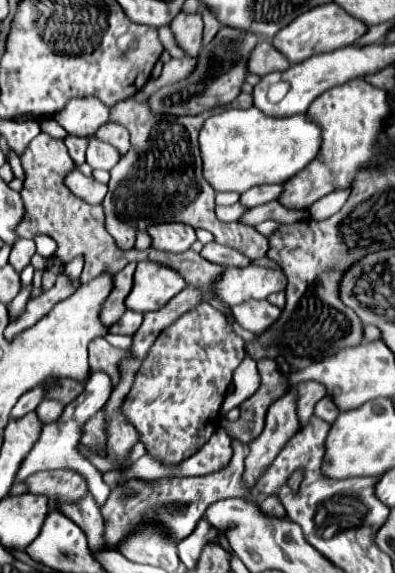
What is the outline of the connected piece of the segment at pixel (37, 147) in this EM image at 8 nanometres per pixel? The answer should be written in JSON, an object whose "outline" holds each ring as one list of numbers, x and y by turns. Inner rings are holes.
{"outline":[[38,135,28,145,28,149,24,151,22,167,26,171,24,189,20,193,22,201,24,201,24,219,16,227,18,237,34,239,40,233,52,237,58,245,54,257,58,257,62,263,70,263,74,257,82,255,84,257,84,269,80,273,82,283,92,281,96,275,100,275,106,269,112,269,112,271,118,273,130,261,158,261,158,263,164,263,164,265,180,271,182,277,190,285,198,285,202,289,208,287,212,283,212,279,218,279,220,273,224,271,224,267,208,263,206,259,202,259,192,249,188,249,184,253,176,253,176,255,156,251,154,247,146,249,146,251,138,251,134,247,132,249,120,249,116,245,116,241,104,229,104,209,102,209,102,205,90,205,90,203,82,201,80,197,76,197,64,185,66,175,72,173,76,169,76,165,72,163,72,159,68,155,68,149,66,149,62,139,52,139,50,135]]}

